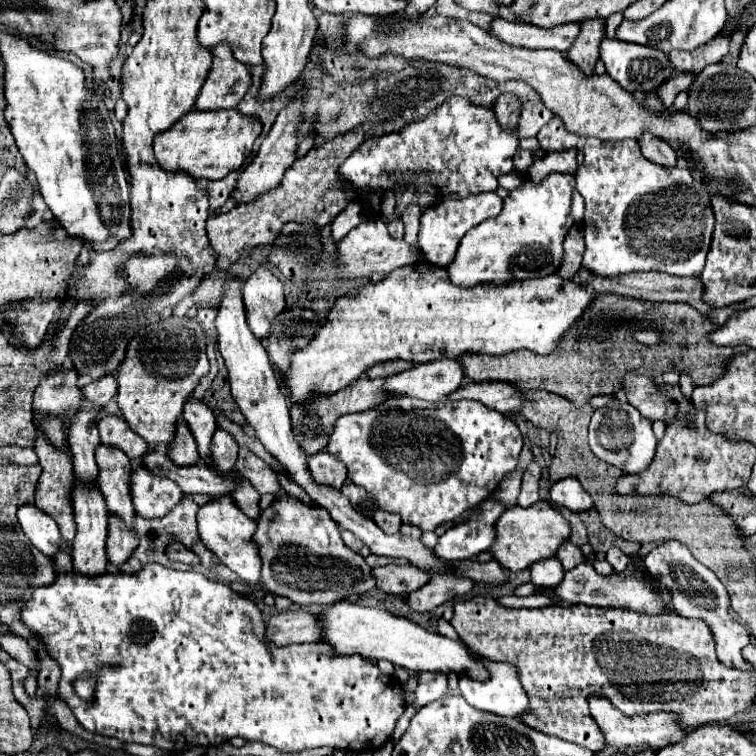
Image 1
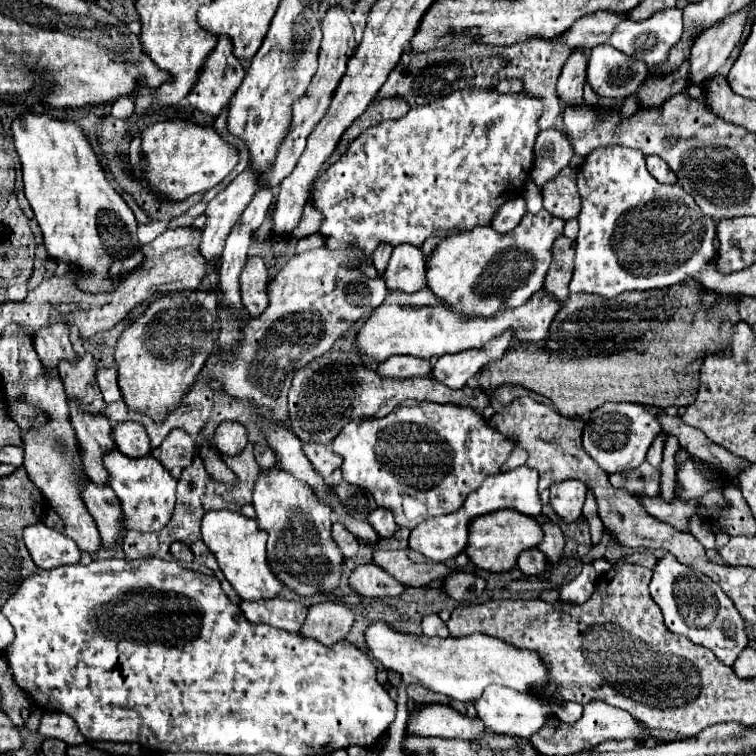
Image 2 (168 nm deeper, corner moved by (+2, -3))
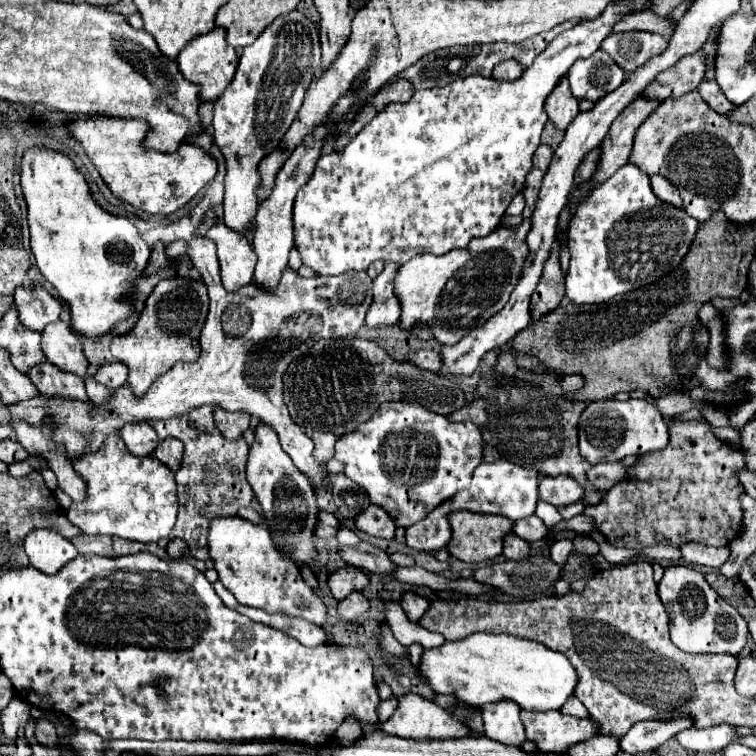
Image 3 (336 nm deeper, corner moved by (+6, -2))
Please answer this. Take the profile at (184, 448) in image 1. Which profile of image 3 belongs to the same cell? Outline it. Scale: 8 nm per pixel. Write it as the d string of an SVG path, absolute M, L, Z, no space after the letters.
M168 437L164 441L158 443L158 447L154 449L154 457L158 461L162 461L170 471L178 471L180 467L180 461L182 461L182 453L184 453L184 445L174 439L174 437Z

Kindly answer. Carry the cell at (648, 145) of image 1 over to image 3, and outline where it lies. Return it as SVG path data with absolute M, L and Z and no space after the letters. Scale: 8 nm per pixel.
M652 175L652 177L650 177L650 183L652 183L652 191L654 191L662 201L682 207L682 199L680 199L676 187L674 187L668 179L664 179L662 175Z

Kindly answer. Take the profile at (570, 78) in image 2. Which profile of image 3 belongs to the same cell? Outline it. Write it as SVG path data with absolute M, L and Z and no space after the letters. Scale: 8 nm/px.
M568 77L560 79L560 83L554 87L552 95L548 95L544 109L550 117L550 121L558 129L566 129L572 123L572 119L578 115L578 101L570 91Z

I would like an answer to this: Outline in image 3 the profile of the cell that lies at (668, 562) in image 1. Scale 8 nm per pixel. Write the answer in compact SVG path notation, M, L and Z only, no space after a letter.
M670 565L658 583L658 597L670 617L672 643L688 653L728 653L740 655L748 639L748 625L740 613L726 603L704 579L702 573L686 565Z

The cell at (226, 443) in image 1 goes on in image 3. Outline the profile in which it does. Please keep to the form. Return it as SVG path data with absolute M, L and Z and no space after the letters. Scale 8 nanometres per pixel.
M218 407L214 411L214 423L220 429L224 439L234 441L234 439L240 439L242 433L250 427L250 415L232 413L232 411L224 411L224 409Z

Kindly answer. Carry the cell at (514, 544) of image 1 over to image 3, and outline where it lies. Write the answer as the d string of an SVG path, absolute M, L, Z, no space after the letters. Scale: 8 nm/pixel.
M454 511L450 515L452 523L452 543L448 543L450 555L454 555L460 561L466 563L482 563L490 561L502 555L504 549L504 537L512 533L512 521L502 515L482 515L482 513L470 513L470 511Z

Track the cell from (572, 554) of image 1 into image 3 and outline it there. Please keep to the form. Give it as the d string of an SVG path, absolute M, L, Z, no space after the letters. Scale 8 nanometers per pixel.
M528 517L528 519L520 519L514 523L514 533L518 533L518 537L522 537L524 541L540 541L548 535L548 529L544 525L544 521L540 517Z

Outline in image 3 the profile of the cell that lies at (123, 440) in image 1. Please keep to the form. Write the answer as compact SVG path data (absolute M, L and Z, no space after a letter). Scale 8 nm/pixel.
M128 423L120 429L120 437L126 443L126 449L136 457L150 455L158 445L158 435L150 423Z

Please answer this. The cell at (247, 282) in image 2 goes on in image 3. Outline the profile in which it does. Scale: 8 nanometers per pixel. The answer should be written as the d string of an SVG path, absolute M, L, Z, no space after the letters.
M222 223L216 225L210 233L210 239L216 241L218 259L222 269L222 283L226 291L238 291L254 281L254 267L256 267L256 253L246 237L236 235Z

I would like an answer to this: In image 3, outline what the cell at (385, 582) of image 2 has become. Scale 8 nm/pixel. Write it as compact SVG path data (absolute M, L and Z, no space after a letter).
M346 565L342 569L336 569L328 577L328 585L332 589L332 595L336 599L342 599L354 591L364 591L368 587L370 579L366 573L362 573L358 567Z

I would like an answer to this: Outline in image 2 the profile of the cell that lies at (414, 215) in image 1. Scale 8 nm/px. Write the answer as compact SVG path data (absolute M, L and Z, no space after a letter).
M400 244L394 248L388 268L384 272L388 292L418 292L426 282L422 250L412 244Z

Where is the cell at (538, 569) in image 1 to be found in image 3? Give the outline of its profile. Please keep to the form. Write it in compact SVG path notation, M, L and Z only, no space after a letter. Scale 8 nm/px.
M508 535L508 539L504 539L504 557L512 559L512 561L522 561L526 557L530 557L530 545L524 543L524 539L520 539L518 535Z

